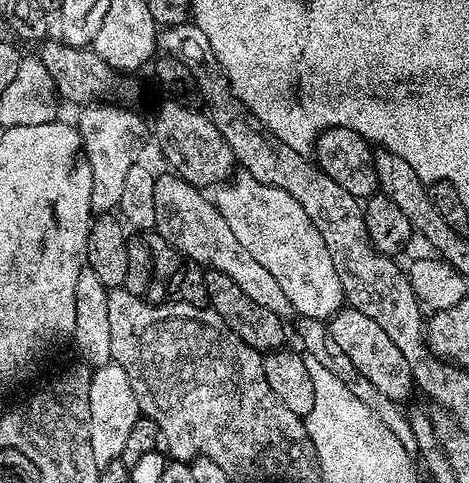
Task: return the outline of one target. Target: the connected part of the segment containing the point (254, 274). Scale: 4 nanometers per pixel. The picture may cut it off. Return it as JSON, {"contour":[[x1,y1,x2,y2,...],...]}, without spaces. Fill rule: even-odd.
{"contour":[[165,171,164,174,155,176,154,203,155,203,155,232,164,239,162,240,167,246,171,247,177,254,182,253,183,258,189,262,199,264,207,270,214,270,225,273,235,284,238,285,248,296,252,298,255,304,261,305,263,308,270,309,275,315,283,319,293,316,292,306,289,298,283,292,278,281,271,276,270,271,258,264,254,257,251,256,242,243,238,241,234,233,231,232,230,226,226,219,222,217,220,210,216,207,213,200,208,200,199,188,193,186,192,183,185,181,179,175,172,171]]}

